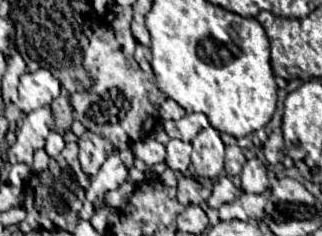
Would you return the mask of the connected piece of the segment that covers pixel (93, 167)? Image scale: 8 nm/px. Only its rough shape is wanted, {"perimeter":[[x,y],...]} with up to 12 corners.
{"perimeter":[[92,131],[78,139],[80,165],[90,177],[98,173],[112,143]]}

